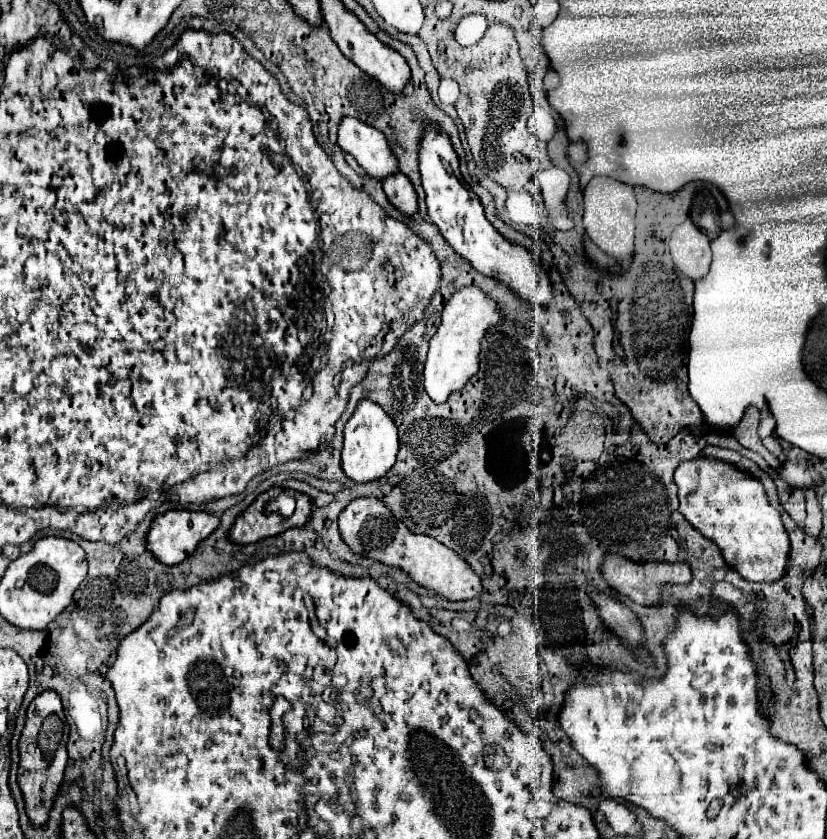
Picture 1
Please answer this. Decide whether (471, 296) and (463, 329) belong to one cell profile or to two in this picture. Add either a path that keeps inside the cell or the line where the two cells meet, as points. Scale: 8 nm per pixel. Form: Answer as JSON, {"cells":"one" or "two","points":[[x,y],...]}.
{"cells":"one","points":[[471,312]]}

